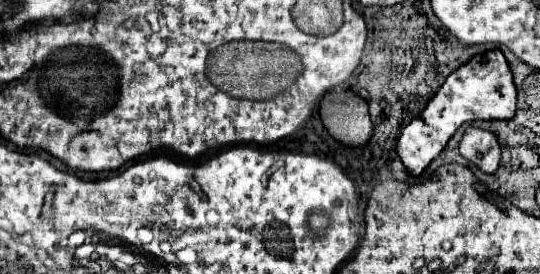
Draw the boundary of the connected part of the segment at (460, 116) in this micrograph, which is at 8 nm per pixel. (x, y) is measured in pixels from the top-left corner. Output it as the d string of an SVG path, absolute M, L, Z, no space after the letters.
M490 50L474 56L468 64L452 72L440 86L436 96L428 102L424 112L404 126L396 152L408 174L420 176L426 166L442 152L450 136L470 120L510 120L516 112L516 86L512 82L510 66L500 50Z

